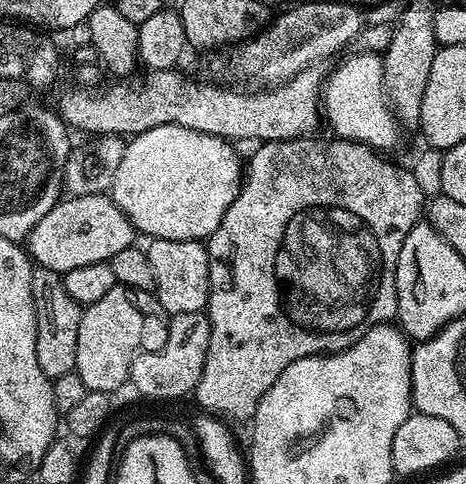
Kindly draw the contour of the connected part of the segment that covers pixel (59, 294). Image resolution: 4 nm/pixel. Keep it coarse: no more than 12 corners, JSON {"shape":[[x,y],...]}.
{"shape":[[63,275],[32,276],[36,360],[52,380],[75,373],[83,307]]}

